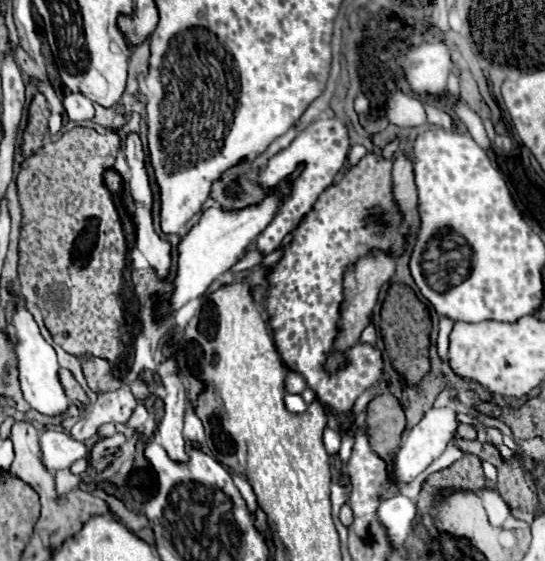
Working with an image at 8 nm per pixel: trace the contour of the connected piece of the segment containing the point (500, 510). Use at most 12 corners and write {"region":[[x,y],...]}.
{"region":[[492,486],[480,490],[490,524],[502,526],[510,514]]}

